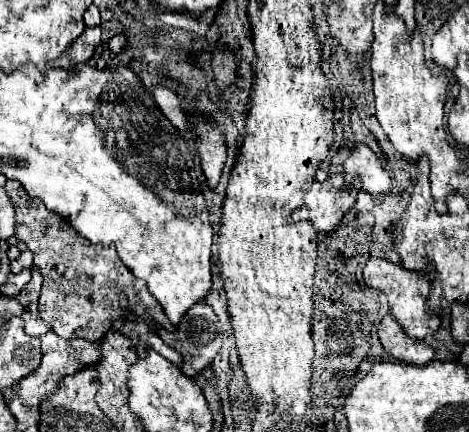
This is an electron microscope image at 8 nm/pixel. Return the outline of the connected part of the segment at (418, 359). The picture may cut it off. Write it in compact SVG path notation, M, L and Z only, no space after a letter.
M386 315L380 323L380 329L378 329L378 337L380 337L380 343L384 345L384 349L404 361L404 363L414 363L414 365L426 365L434 359L434 351L418 341L418 339L412 339L408 337L402 327L394 321L392 315Z

